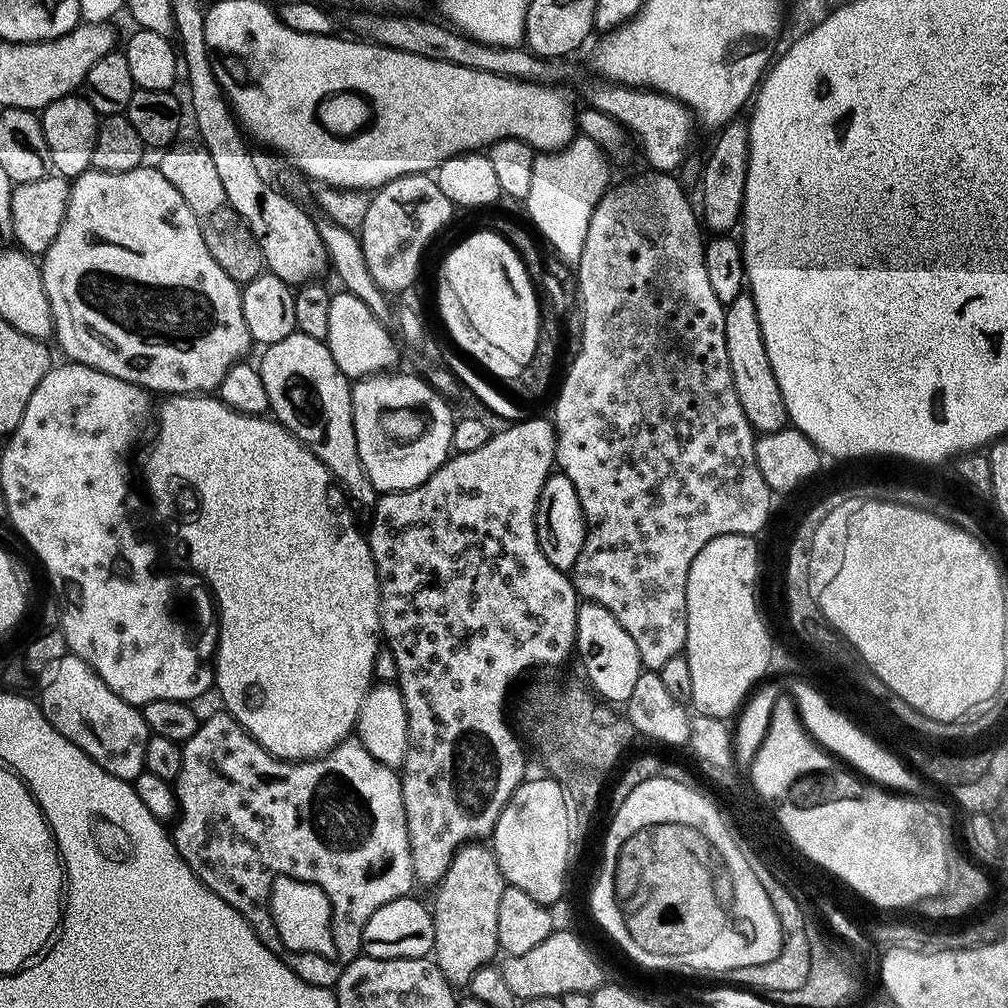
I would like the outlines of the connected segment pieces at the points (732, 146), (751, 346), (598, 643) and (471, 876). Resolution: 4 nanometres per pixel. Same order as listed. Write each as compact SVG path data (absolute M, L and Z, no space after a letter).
M737 118L719 129L716 141L708 152L708 161L704 164L704 177L700 184L704 187L704 212L702 208L702 224L709 233L728 234L739 225L744 210L744 187L746 186L746 170L748 169L748 125Z
M751 295L739 296L734 298L734 302L726 305L724 321L726 322L726 358L730 362L734 394L738 396L738 402L748 419L748 424L760 434L776 432L788 424L788 411L782 402L782 392L778 390L778 380L770 370L770 360L766 358L766 344L762 342L762 328L758 326L758 310L754 306Z
M587 602L580 604L575 651L578 656L580 652L580 660L584 663L584 672L588 675L587 683L591 691L597 697L602 696L610 702L627 703L634 691L634 685L638 683L642 665L638 646L634 646L634 638L630 638L630 634L622 630L618 618L614 618L610 610L597 604Z
M473 842L468 845L465 845L463 848L460 848L456 852L455 856L452 858L452 865L448 867L448 872L445 874L444 879L440 881L438 887L435 889L436 892L436 901L430 904L430 911L432 913L433 928L434 928L434 959L436 965L442 970L442 974L451 982L454 986L467 985L469 980L474 975L474 973L479 970L484 965L487 965L492 959L492 955L497 955L500 943L498 942L498 902L502 902L502 894L506 887L506 881L502 870L498 866L496 861L496 853L491 847L485 846L480 842Z

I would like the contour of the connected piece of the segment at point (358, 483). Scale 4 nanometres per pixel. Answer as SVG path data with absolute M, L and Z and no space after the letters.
M300 331L292 332L280 342L263 349L264 357L258 360L262 386L266 386L268 406L271 415L279 420L290 434L294 434L314 455L327 466L329 473L360 504L375 505L378 499L376 487L370 482L362 462L358 458L358 442L354 434L354 414L352 413L352 384L349 377L338 370L338 362L330 354L327 343Z

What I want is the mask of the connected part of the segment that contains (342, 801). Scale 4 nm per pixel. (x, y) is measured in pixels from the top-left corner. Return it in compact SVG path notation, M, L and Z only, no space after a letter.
M219 711L214 713L209 720L205 719L196 733L182 746L182 770L174 782L178 809L178 819L174 824L176 848L186 863L192 867L198 879L207 888L214 890L216 895L222 897L230 906L234 906L234 910L238 910L238 914L242 914L242 918L246 918L248 925L256 934L262 934L262 937L266 932L270 932L270 898L276 892L276 882L282 880L284 876L302 876L302 878L312 880L316 890L324 896L326 906L328 906L328 916L334 924L334 930L328 936L332 950L330 954L318 952L318 956L306 954L304 958L306 962L302 960L302 954L296 954L291 962L290 954L282 954L280 959L288 965L288 969L295 976L300 976L306 983L317 984L320 988L332 988L342 974L342 970L361 951L361 932L370 916L379 907L386 906L388 902L394 902L400 896L409 895L413 891L412 884L417 883L412 869L412 846L406 824L406 810L402 802L401 777L397 769L378 762L378 758L374 758L374 754L370 754L366 746L362 746L356 738L343 740L338 747L333 748L325 756L318 756L314 760L279 760L276 756L271 756L233 716L228 715L227 711Z

